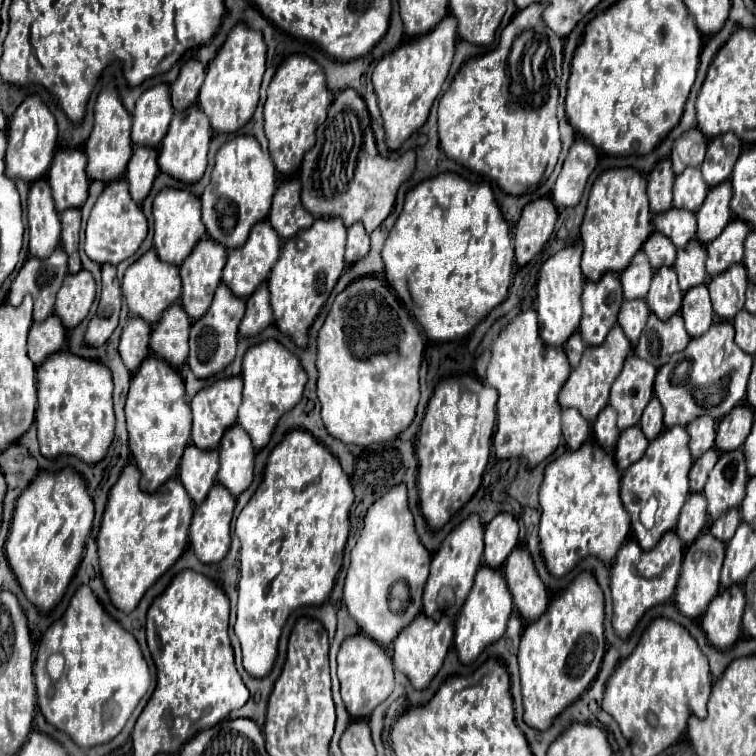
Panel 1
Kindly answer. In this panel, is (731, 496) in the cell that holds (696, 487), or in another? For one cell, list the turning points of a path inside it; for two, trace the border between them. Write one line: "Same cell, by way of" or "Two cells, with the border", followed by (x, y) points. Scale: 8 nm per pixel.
Two cells, with the border (702, 493), (704, 491), (709, 473), (713, 470), (713, 467), (715, 467), (717, 461), (719, 460), (720, 452)

